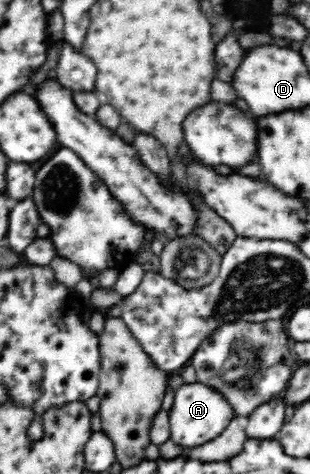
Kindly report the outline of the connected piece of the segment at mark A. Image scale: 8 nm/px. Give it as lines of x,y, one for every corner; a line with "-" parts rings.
202,382
183,383
174,394
174,403
170,408
169,422
171,440
187,449
197,448
213,438
217,438
233,420
233,405
218,390

